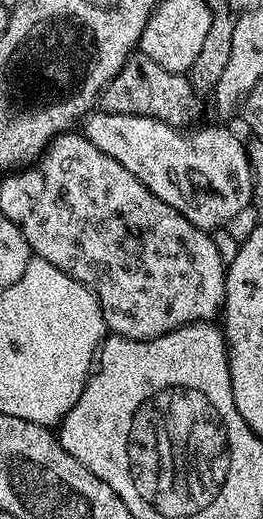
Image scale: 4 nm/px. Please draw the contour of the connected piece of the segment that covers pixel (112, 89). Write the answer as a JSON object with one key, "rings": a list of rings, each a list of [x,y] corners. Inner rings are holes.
{"rings":[[[134,54],[101,92],[99,108],[111,114],[143,115],[159,119],[173,128],[185,130],[196,125],[196,120],[201,116],[201,100],[197,96],[200,96],[198,89],[194,88],[188,75],[168,72],[159,66],[159,62],[151,62],[151,58]]]}

